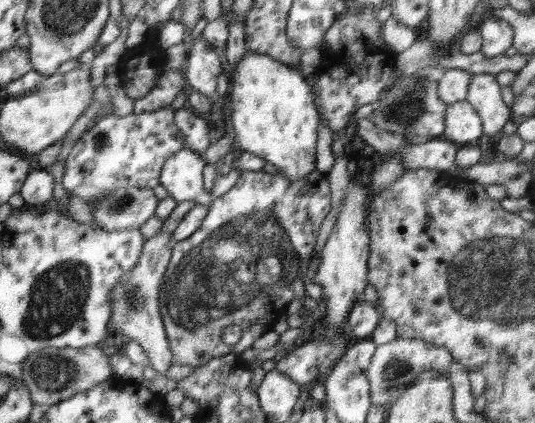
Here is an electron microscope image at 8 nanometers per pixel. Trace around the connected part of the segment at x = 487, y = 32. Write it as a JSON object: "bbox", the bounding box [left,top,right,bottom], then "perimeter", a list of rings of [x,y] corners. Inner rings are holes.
{"bbox":[478,17,513,59],"perimeter":[[[496,17],[488,18],[478,30],[482,38],[482,54],[488,59],[505,55],[513,46],[513,29],[506,21],[500,21]]]}

